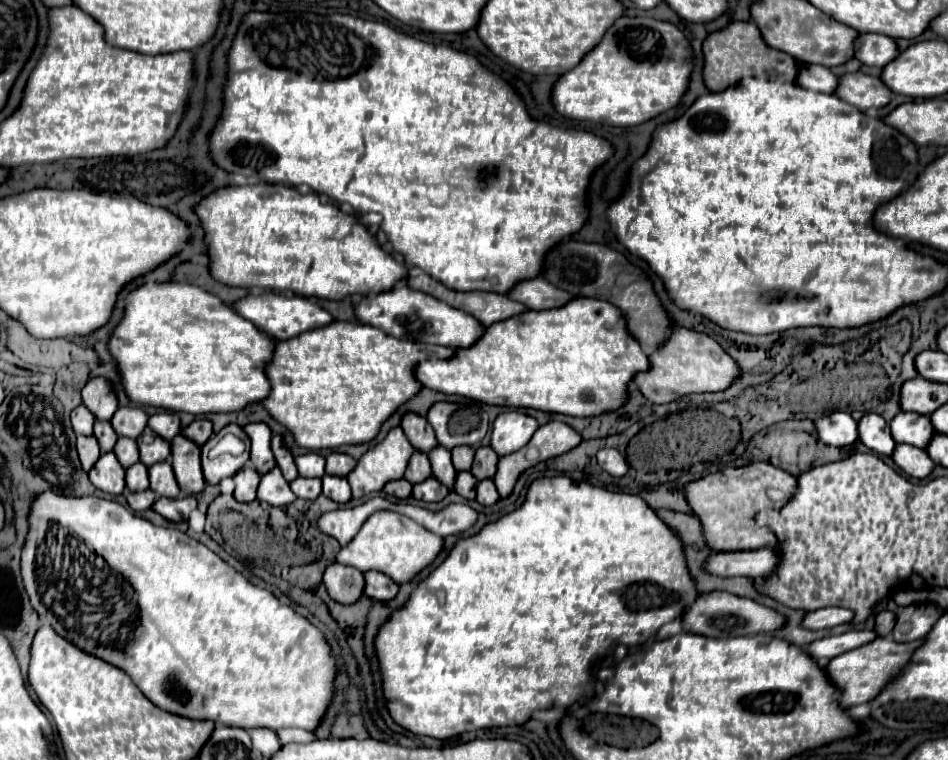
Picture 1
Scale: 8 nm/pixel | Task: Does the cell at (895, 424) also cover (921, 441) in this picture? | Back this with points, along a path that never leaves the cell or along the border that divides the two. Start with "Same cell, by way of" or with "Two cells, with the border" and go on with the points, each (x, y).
Same cell, by way of (913, 438)

